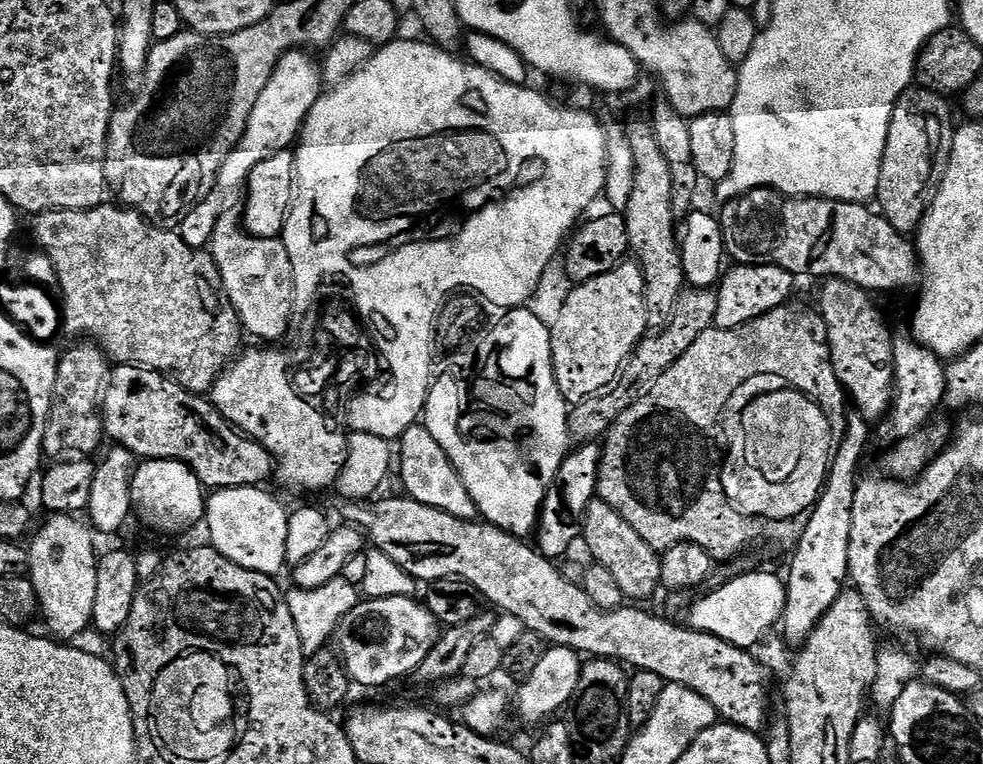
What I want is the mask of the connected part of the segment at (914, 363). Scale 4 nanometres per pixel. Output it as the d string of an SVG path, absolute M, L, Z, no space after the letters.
M897 339L892 345L892 369L896 386L887 424L889 423L889 434L896 436L895 438L915 436L935 417L932 415L935 414L936 407L944 404L946 368L941 357L935 356L929 348L916 343L915 339L907 339Z

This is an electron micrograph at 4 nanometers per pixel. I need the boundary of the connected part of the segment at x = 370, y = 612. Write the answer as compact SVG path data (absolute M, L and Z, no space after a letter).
M391 596L377 600L364 598L340 619L334 635L334 644L337 644L335 647L338 649L338 655L353 685L380 688L391 680L400 680L403 676L411 677L430 654L441 635L441 625L437 624L434 614L430 614L430 610L425 608L419 599L410 596Z

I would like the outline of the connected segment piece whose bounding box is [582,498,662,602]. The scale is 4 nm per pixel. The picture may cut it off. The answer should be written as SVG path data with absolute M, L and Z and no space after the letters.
M597 498L590 502L584 519L582 544L588 547L595 563L610 570L610 575L618 581L618 590L622 590L629 601L644 602L640 600L648 600L656 591L661 591L661 553L655 552L650 542L646 542L646 538L642 538L642 534L638 534L638 530L634 530L634 526L630 526L630 522L626 522L626 518L605 500Z

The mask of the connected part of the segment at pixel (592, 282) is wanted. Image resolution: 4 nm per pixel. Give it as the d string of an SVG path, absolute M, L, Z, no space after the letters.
M625 262L613 272L602 274L598 278L590 278L584 284L575 285L573 292L564 300L564 305L556 312L556 321L551 321L552 333L552 373L556 379L558 390L569 405L581 404L591 396L616 383L624 364L632 357L638 341L644 339L649 331L648 315L646 314L646 298L644 297L644 275L640 265Z

